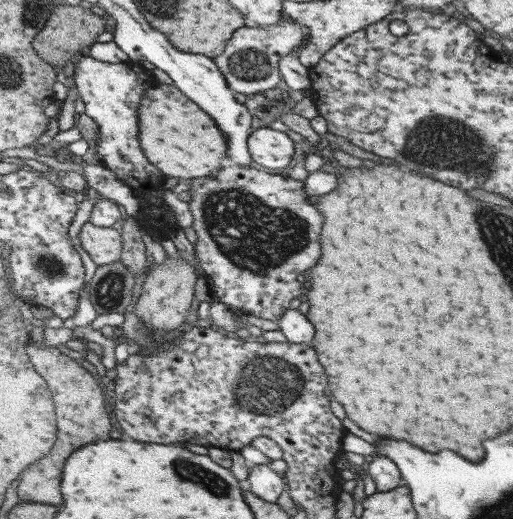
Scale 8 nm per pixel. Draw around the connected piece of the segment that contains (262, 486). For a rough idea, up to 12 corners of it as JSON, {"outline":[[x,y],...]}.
{"outline":[[269,464],[255,465],[247,483],[253,493],[278,503],[289,487]]}

